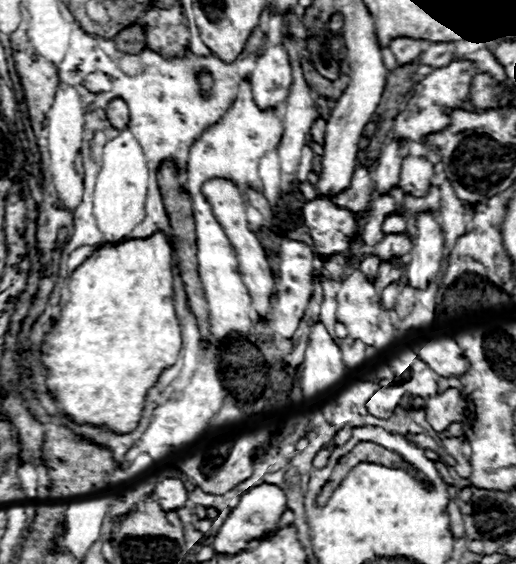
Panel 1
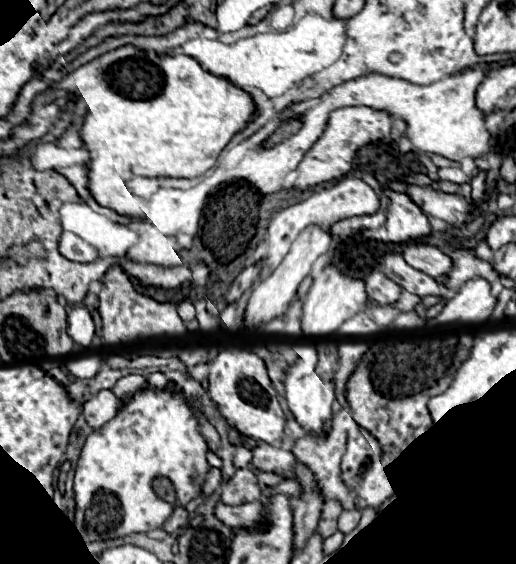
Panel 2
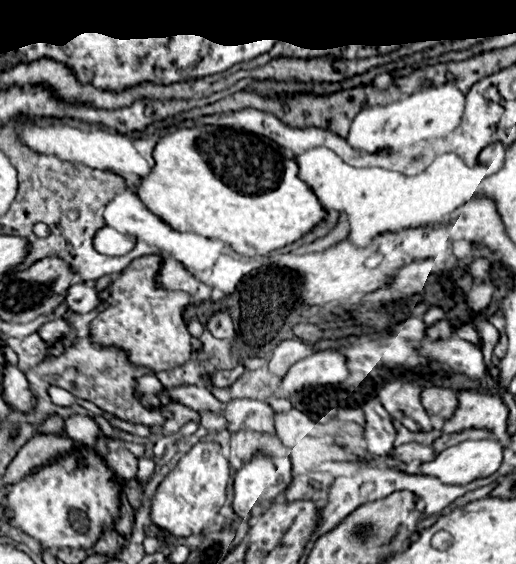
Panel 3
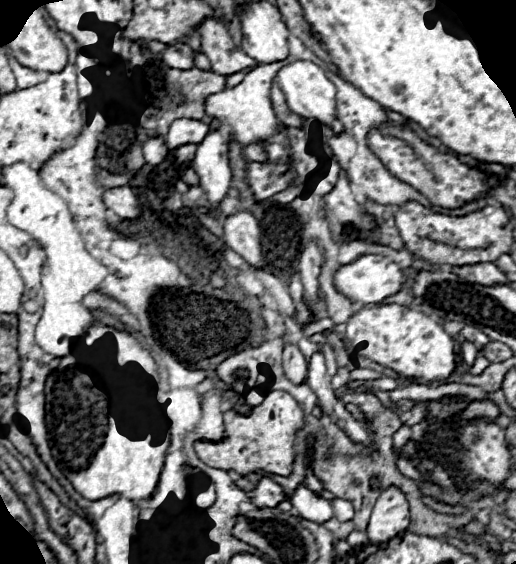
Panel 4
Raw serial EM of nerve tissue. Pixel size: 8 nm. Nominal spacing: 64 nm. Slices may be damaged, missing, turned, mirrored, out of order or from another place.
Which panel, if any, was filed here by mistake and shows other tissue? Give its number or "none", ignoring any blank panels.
none

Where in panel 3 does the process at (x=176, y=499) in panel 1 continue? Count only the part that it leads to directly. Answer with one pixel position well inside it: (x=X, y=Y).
(x=81, y=299)

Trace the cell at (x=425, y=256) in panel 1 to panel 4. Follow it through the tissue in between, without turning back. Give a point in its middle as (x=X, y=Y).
(x=309, y=92)

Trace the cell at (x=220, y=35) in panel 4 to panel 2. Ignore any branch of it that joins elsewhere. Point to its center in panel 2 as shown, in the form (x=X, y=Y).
(x=509, y=229)

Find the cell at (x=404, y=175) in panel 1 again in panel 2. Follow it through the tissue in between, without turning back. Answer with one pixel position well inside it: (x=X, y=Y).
(x=510, y=262)

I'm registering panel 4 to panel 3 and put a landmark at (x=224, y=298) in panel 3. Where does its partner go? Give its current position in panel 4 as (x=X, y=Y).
(x=214, y=376)

